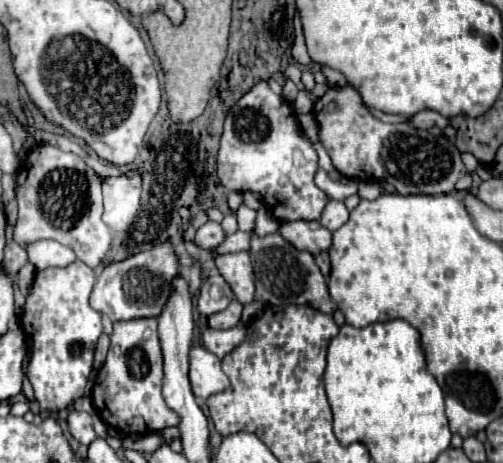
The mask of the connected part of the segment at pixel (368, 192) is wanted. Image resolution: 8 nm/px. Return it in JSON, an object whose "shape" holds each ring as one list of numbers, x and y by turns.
{"shape":[[361,181,359,183,358,195,361,199,374,200,377,199,383,190,378,182]]}

